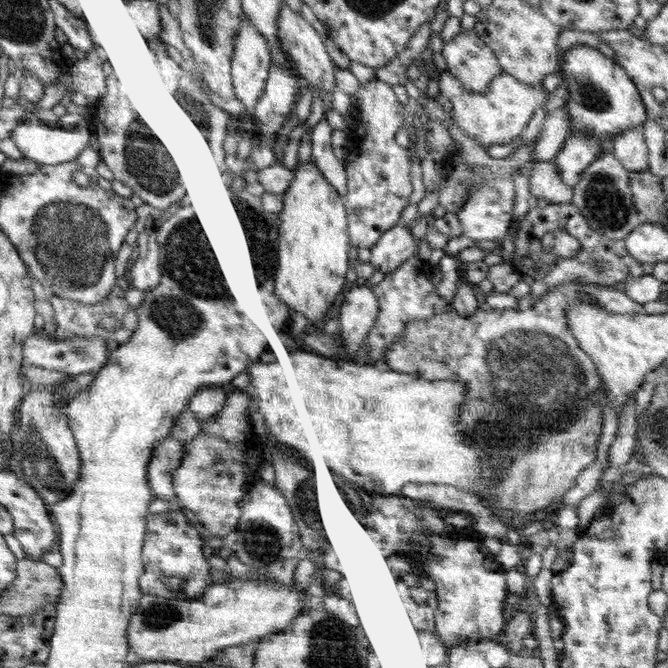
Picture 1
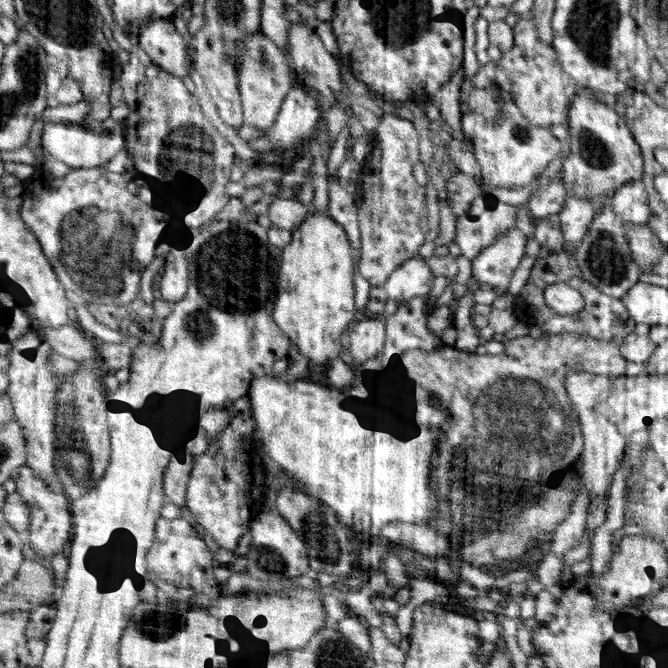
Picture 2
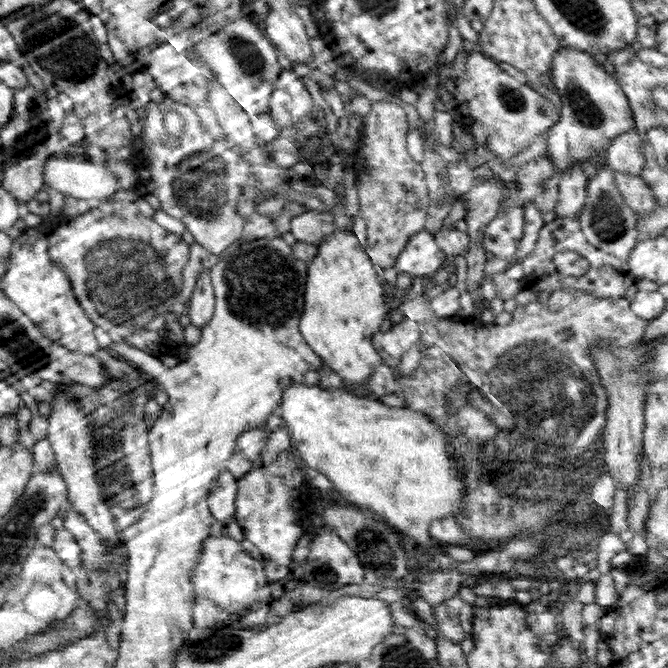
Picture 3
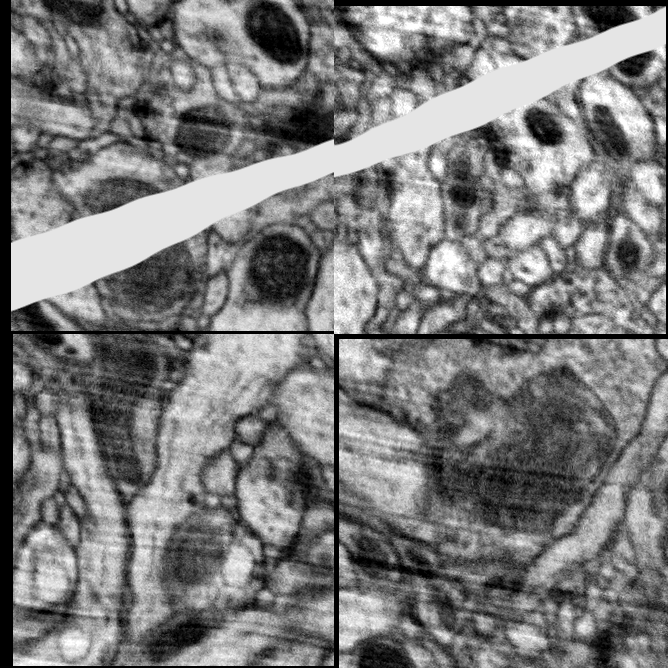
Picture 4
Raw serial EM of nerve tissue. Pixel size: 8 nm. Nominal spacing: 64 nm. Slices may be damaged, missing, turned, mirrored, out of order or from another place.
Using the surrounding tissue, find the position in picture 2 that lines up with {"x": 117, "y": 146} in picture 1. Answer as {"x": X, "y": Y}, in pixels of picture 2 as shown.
{"x": 153, "y": 155}

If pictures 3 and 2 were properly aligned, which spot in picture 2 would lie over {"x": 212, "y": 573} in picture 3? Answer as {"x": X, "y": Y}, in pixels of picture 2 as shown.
{"x": 158, "y": 550}

